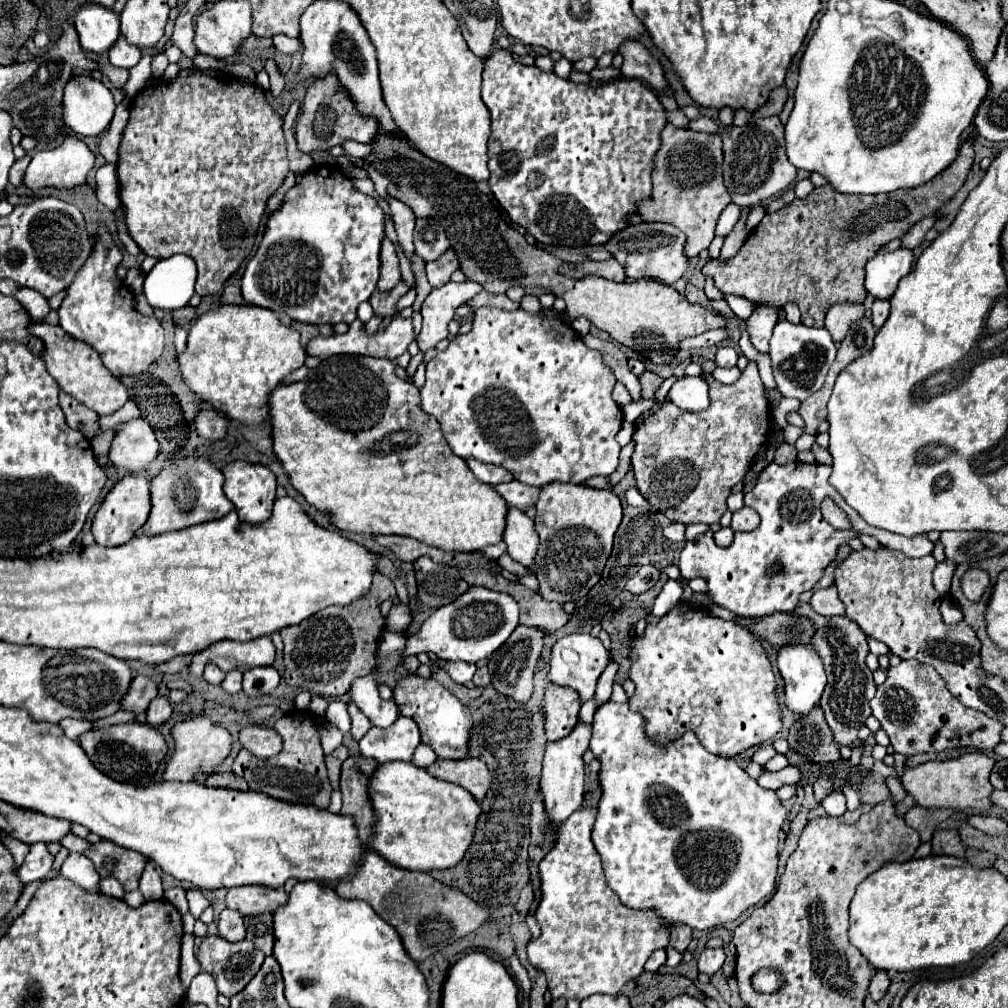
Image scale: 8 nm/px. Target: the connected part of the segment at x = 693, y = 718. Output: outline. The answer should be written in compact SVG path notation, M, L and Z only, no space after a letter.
M680 602L660 622L646 626L644 636L634 640L630 658L630 680L636 684L636 692L628 702L630 710L644 716L646 736L660 746L692 730L708 752L734 758L752 746L768 742L782 726L772 666L756 636L734 622L704 614L688 602Z

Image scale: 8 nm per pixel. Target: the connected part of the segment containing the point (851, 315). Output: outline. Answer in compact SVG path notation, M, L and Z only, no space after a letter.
M834 304L826 314L826 330L830 332L834 344L840 344L840 340L846 336L850 322L864 316L862 304Z

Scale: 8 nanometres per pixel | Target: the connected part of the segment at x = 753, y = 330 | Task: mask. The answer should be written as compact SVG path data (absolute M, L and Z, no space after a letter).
M756 306L752 316L748 318L748 334L754 344L754 348L762 354L768 354L770 336L774 330L774 324L778 322L778 312L768 306Z

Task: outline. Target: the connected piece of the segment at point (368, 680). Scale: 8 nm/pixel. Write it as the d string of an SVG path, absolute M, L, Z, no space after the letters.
M372 674L354 680L348 692L348 700L360 708L360 712L372 722L372 726L386 728L398 718L398 704L394 704L394 700L382 700L378 696Z

